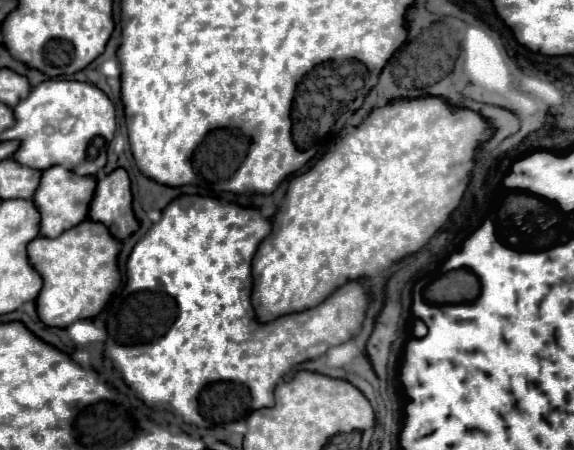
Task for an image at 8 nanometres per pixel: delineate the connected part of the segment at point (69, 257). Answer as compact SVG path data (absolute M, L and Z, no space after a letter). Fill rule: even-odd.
M84 220L58 238L34 238L28 244L28 256L32 266L44 278L44 288L36 298L40 320L46 326L66 328L76 320L98 316L122 282L118 254L118 240L106 230L106 226L94 220Z

